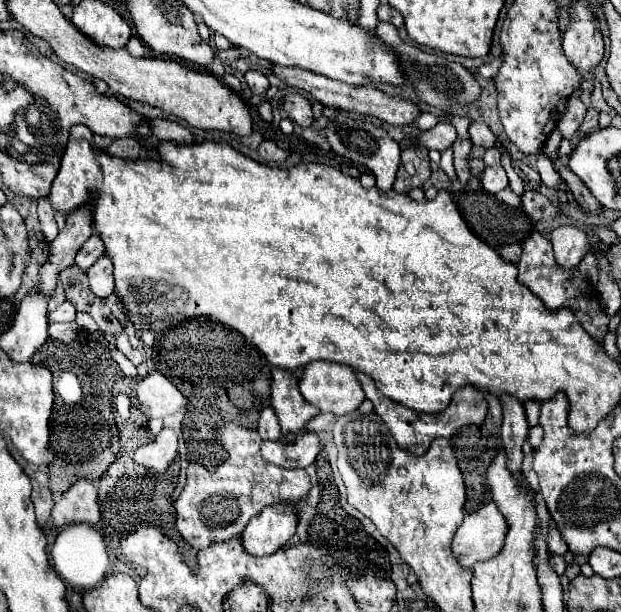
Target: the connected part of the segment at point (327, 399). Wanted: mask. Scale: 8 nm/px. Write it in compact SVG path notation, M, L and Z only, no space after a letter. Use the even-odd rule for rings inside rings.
M310 363L300 377L300 393L320 411L346 415L366 399L352 367L342 363Z

